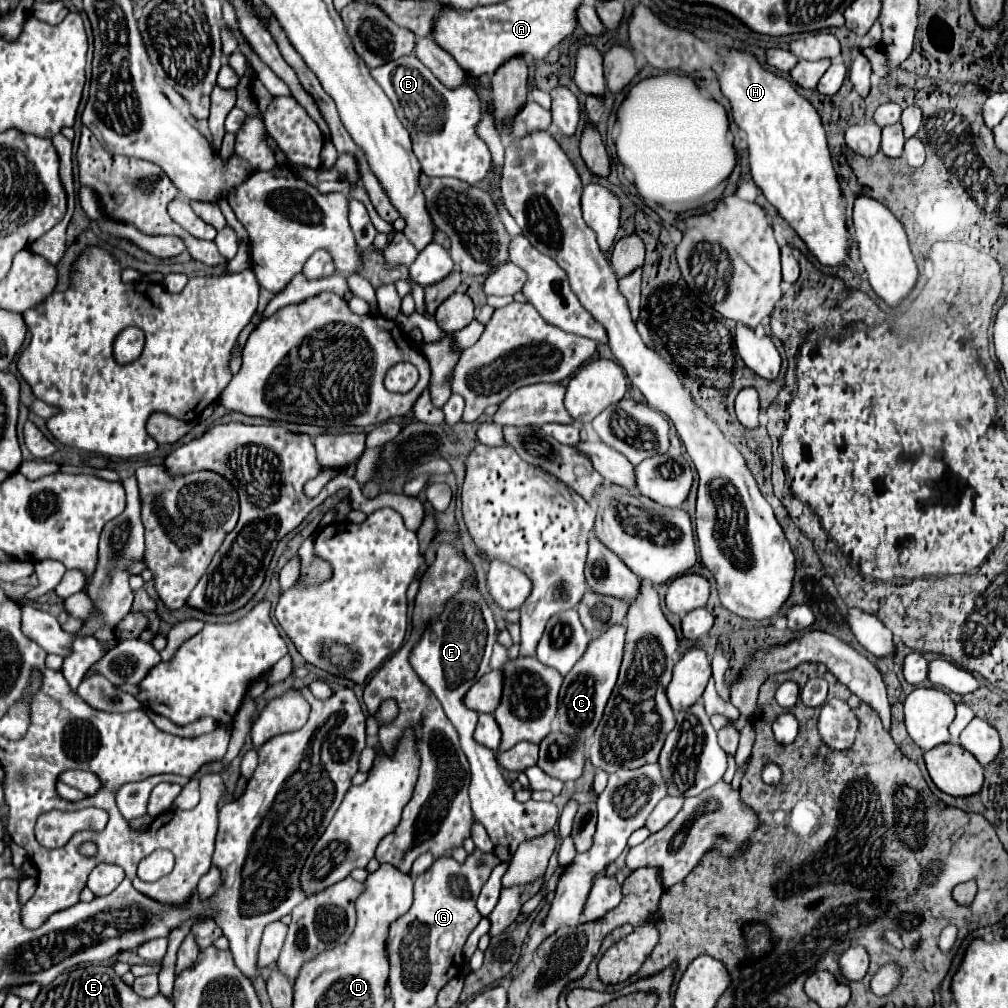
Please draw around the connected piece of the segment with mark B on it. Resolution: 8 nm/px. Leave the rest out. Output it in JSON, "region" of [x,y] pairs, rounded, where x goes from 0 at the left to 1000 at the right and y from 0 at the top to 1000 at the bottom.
{"region":[[[411,55],[369,68],[369,76],[381,88],[393,106],[395,118],[405,128],[419,172],[427,176],[450,176],[464,184],[472,184],[482,176],[488,158],[482,142],[470,130],[478,112],[472,90],[464,84],[452,88],[442,86]]]}

